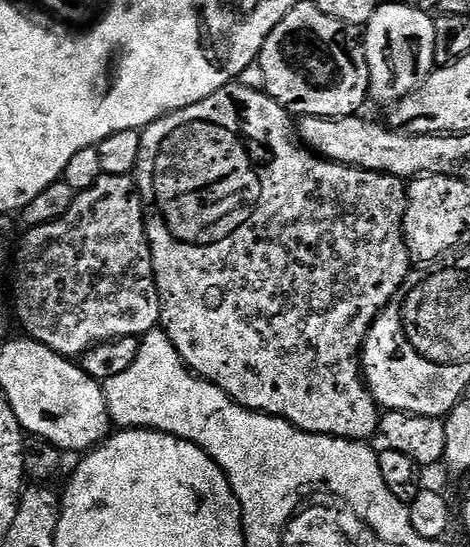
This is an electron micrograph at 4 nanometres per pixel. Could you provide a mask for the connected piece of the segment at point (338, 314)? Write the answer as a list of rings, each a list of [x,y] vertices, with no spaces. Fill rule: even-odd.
[[[238,81],[229,83],[226,87],[221,87],[216,93],[212,93],[212,97],[204,97],[204,101],[196,101],[196,105],[188,105],[184,109],[174,111],[170,115],[165,115],[163,119],[157,119],[156,122],[149,123],[142,131],[140,161],[138,162],[138,170],[136,172],[136,182],[138,184],[138,192],[142,195],[142,209],[146,220],[146,240],[150,243],[150,256],[152,257],[152,265],[154,266],[154,280],[156,281],[156,289],[160,297],[160,309],[162,310],[160,327],[172,341],[172,345],[176,345],[176,353],[180,353],[180,357],[184,360],[186,366],[189,367],[198,378],[207,379],[209,383],[219,387],[228,398],[233,399],[235,403],[240,404],[242,407],[246,407],[250,411],[258,411],[261,415],[275,415],[276,418],[288,421],[294,427],[298,427],[300,430],[307,431],[313,435],[331,435],[337,439],[356,439],[359,441],[373,440],[373,435],[377,436],[380,431],[380,408],[378,404],[375,403],[373,397],[371,397],[369,389],[366,388],[362,377],[360,356],[362,353],[362,346],[366,344],[366,335],[369,333],[370,327],[377,321],[378,313],[383,311],[383,309],[390,304],[392,297],[402,288],[404,281],[410,276],[412,270],[410,250],[406,248],[406,237],[402,233],[402,222],[404,221],[404,213],[406,212],[407,184],[401,179],[386,174],[385,171],[365,171],[359,167],[350,167],[347,163],[331,163],[329,159],[323,159],[315,155],[309,147],[303,145],[296,138],[296,123],[290,112],[282,108],[271,95],[265,94],[256,88],[244,88]],[[234,135],[252,137],[254,141],[262,143],[262,145],[268,149],[268,163],[270,163],[270,165],[266,165],[266,167],[268,167],[268,175],[264,177],[264,199],[262,199],[262,205],[260,205],[260,209],[258,209],[260,215],[258,215],[258,219],[254,219],[254,221],[244,221],[246,233],[250,235],[250,229],[254,229],[254,235],[258,235],[258,239],[254,239],[254,245],[252,245],[248,239],[242,243],[242,247],[252,247],[252,249],[230,249],[230,251],[228,251],[228,249],[216,249],[216,243],[218,243],[218,241],[226,241],[226,237],[230,237],[234,231],[238,231],[238,223],[220,223],[220,225],[216,225],[214,229],[210,229],[210,231],[204,235],[204,237],[208,237],[208,239],[204,239],[204,251],[192,249],[192,247],[184,247],[182,241],[186,241],[186,243],[198,241],[200,235],[202,235],[200,231],[202,231],[204,227],[208,227],[210,223],[214,223],[216,219],[220,219],[220,217],[226,213],[226,209],[228,209],[226,199],[234,199],[234,197],[228,197],[230,193],[234,193],[234,195],[238,193],[238,197],[240,197],[240,195],[244,195],[242,191],[246,191],[246,189],[248,189],[248,193],[250,193],[250,191],[256,193],[256,189],[258,189],[258,187],[256,187],[256,177],[252,175],[250,167],[246,165],[248,161],[246,161],[242,149],[238,147],[238,143],[234,141]]]

